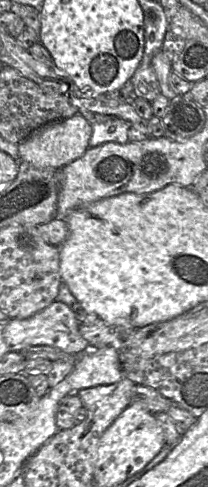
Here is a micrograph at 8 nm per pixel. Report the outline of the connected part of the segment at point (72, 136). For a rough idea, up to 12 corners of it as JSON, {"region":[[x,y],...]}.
{"region":[[79,113],[47,123],[20,144],[21,161],[62,168],[89,148]]}

